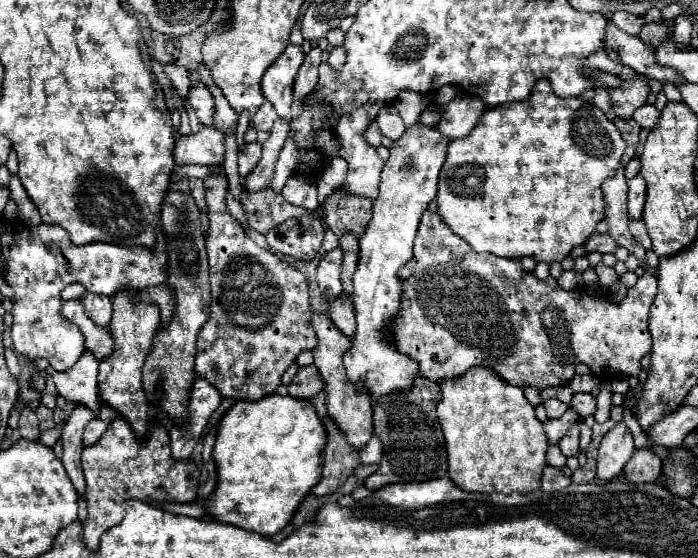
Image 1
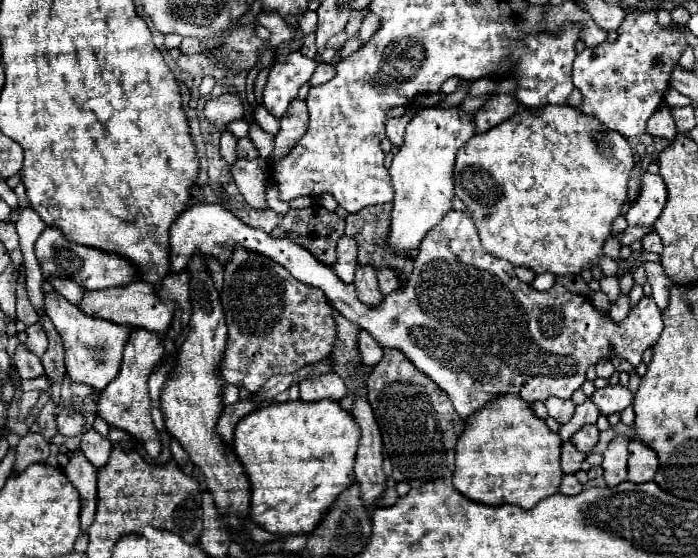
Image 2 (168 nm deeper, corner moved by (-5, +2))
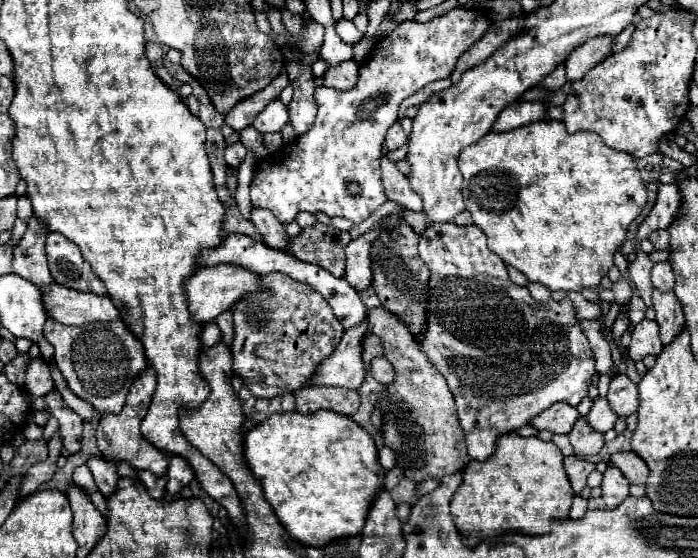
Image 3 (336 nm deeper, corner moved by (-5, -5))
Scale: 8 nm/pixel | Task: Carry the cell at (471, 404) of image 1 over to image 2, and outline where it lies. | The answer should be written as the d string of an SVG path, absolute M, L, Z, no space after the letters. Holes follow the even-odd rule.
M505 396L505 400L493 400L489 408L467 420L467 428L457 442L453 488L473 502L489 506L515 504L531 510L541 500L559 494L563 478L559 456L559 434L551 432L545 420L535 418L525 400Z

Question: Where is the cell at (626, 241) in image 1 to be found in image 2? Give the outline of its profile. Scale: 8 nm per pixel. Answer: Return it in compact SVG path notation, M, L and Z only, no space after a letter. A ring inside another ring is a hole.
M645 262L645 272L647 272L647 280L651 284L653 290L653 300L655 304L665 310L669 306L669 288L671 288L671 280L665 274L663 266L659 262Z

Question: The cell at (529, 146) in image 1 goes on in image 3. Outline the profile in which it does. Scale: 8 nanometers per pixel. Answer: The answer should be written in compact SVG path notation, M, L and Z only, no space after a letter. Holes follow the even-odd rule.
M545 119L545 121L535 121L531 125L513 129L509 133L493 133L489 131L485 137L481 137L477 143L465 147L457 159L459 163L459 171L463 173L463 201L465 201L465 209L471 213L475 225L479 229L483 229L483 233L487 235L487 245L493 253L497 253L507 265L519 269L529 281L537 281L541 285L545 285L551 291L563 289L563 291L579 291L585 287L597 287L601 283L601 279L607 275L607 271L613 267L613 253L615 249L619 249L625 241L627 235L627 227L629 223L641 213L641 209L645 207L647 195L645 195L645 185L643 179L639 175L637 163L629 153L621 153L613 147L607 147L597 133L591 131L577 131L577 133L567 133L565 131L565 123L563 121L555 121L555 119Z

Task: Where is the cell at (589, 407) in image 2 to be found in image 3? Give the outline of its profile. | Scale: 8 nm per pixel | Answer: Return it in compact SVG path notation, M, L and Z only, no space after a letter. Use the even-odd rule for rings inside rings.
M597 397L597 399L593 401L591 411L589 411L585 417L581 417L581 419L585 419L595 431L605 433L605 431L613 429L617 415L611 411L611 407L609 407L609 403L607 403L605 397Z

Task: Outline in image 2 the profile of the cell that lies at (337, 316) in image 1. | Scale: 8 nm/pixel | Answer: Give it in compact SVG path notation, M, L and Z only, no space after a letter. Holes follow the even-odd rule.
M365 330L359 332L359 350L361 350L361 358L365 360L363 364L373 368L375 364L381 362L383 358L383 348L379 346L379 342Z

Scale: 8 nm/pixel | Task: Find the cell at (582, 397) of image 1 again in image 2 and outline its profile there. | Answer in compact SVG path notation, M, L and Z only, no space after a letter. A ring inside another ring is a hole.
M615 384L615 386L605 386L601 390L595 390L595 394L591 396L595 400L595 404L599 406L599 410L609 416L615 412L623 412L627 406L633 404L633 394L629 388Z

